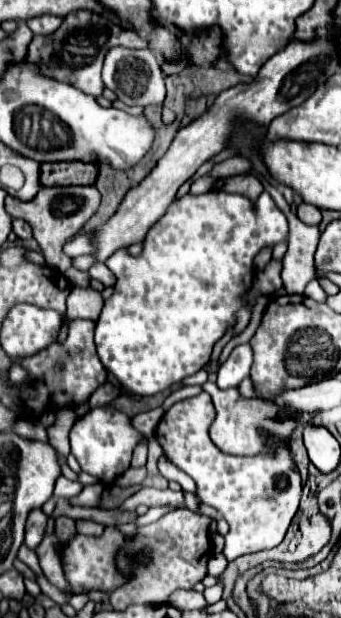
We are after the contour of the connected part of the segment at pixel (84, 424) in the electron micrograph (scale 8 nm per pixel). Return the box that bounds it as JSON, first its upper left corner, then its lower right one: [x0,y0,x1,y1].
[69,406,145,484]

